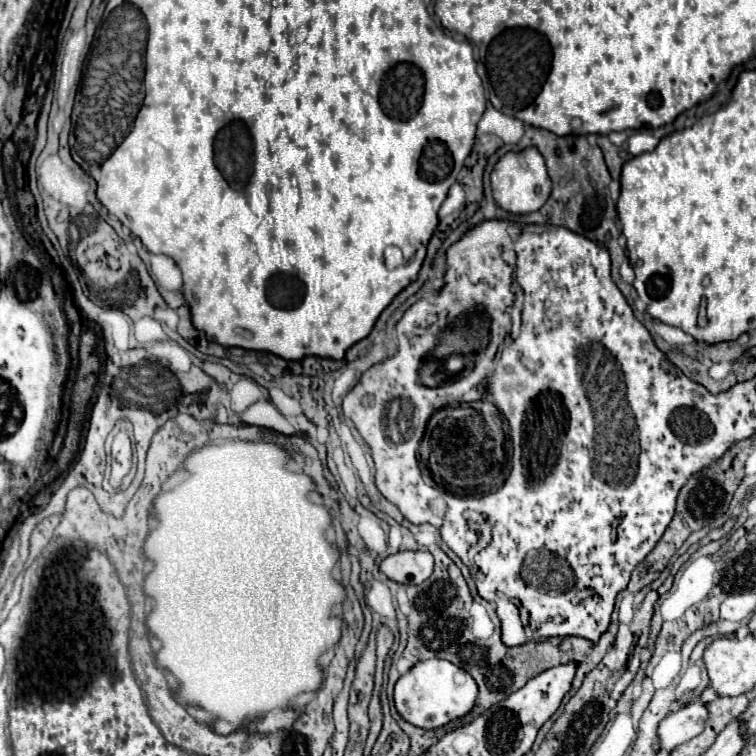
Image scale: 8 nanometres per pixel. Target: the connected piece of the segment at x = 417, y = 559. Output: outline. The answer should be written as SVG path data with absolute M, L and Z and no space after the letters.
M398 551L380 563L380 571L388 579L406 585L418 585L420 581L426 581L432 575L432 567L434 559L428 551Z

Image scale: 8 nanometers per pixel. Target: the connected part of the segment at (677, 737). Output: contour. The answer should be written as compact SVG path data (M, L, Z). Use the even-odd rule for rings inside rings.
M692 699L678 711L670 713L660 721L658 727L658 739L660 747L666 751L672 751L684 741L690 741L696 737L708 721L708 709L700 699Z

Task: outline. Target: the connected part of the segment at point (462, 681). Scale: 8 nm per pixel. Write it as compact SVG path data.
M426 659L416 663L406 675L396 681L394 705L402 719L408 723L422 729L436 729L466 715L474 707L476 695L476 681L464 669L446 659Z

